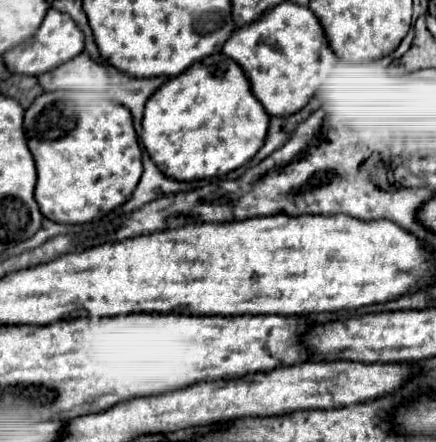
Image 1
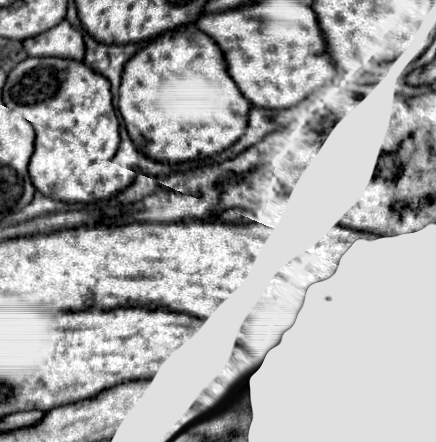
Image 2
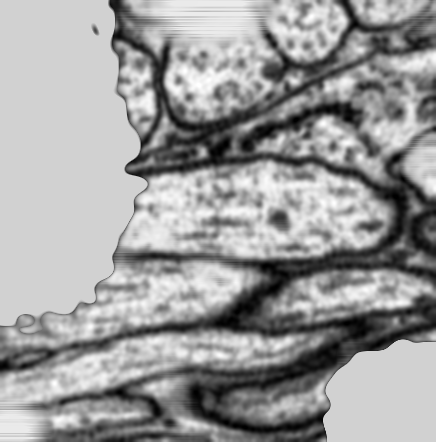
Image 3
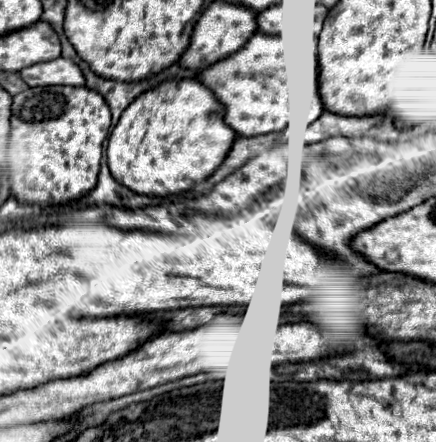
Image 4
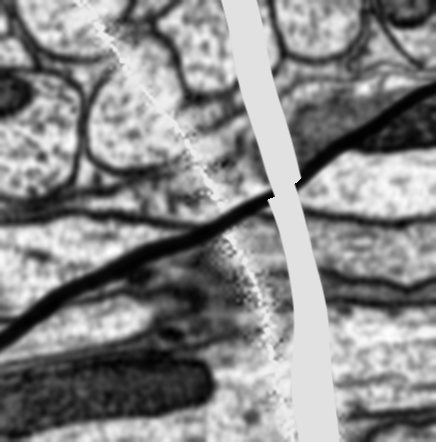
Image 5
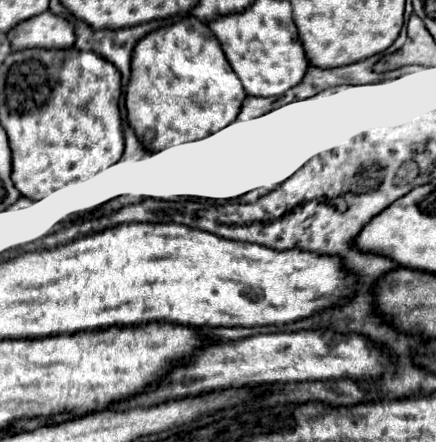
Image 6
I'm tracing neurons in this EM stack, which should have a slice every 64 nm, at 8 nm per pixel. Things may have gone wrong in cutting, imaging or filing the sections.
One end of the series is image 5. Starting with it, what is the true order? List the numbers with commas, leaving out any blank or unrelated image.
5, 4, 6, 3, 2, 1

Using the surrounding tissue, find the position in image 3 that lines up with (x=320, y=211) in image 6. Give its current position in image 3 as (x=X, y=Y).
(x=335, y=128)

